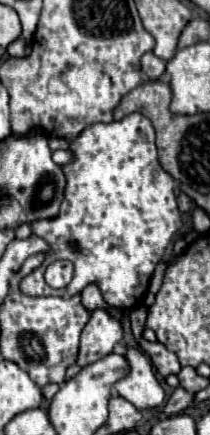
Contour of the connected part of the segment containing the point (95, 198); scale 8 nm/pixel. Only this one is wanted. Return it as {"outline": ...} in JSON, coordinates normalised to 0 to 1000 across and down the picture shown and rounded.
{"outline":[[[657,257],[610,262],[581,276],[533,276],[514,285],[438,285],[400,294],[333,326],[333,345],[362,349],[362,368],[305,382],[324,423],[314,423],[314,455],[295,464],[276,501],[143,515],[152,533],[229,556],[238,579],[219,584],[200,616],[171,616],[124,639],[105,639],[95,667],[133,680],[286,680],[286,667],[257,667],[210,648],[210,621],[257,598],[314,593],[352,607],[352,639],[314,657],[324,680],[381,676],[400,657],[457,648],[514,703],[581,717],[629,713],[657,699],[676,699],[686,690],[676,680],[705,667],[714,630],[733,625],[743,607],[771,598],[800,561],[819,556],[829,538],[867,515],[857,483],[838,474],[829,409],[752,372],[733,294],[714,276]]]}

